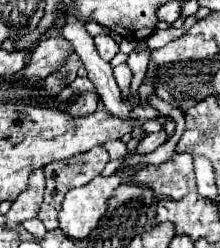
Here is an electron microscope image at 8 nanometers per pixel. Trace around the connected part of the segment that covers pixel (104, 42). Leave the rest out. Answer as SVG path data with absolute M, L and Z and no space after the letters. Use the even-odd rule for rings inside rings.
M97 35L95 37L95 47L97 47L103 61L111 61L115 57L115 53L119 51L119 45L109 35Z

